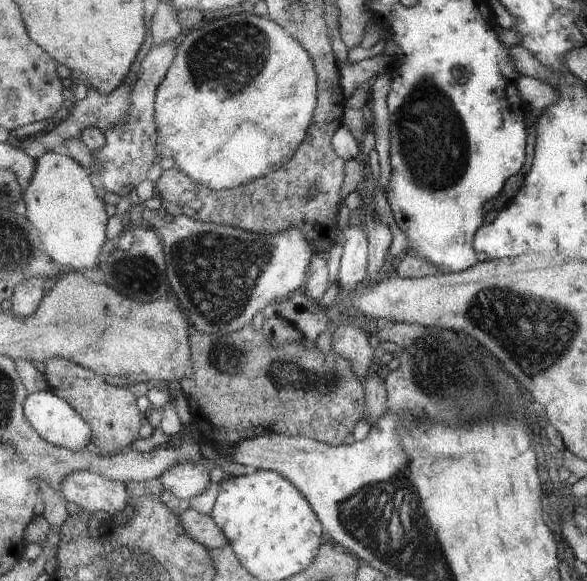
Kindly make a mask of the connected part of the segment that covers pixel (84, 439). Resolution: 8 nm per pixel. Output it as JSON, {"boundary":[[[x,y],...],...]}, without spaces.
{"boundary":[[[48,389],[32,393],[26,400],[26,417],[33,425],[33,428],[50,443],[55,446],[65,447],[69,450],[79,452],[93,447],[94,430],[83,415],[75,410],[75,407],[55,391]]]}

